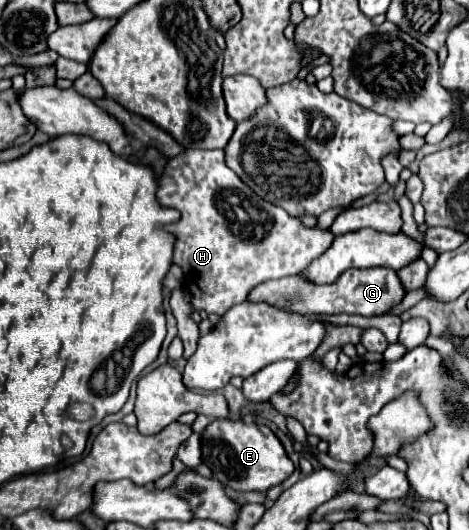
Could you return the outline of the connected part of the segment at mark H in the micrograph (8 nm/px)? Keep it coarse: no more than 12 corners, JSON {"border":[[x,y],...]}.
{"border":[[220,149],[158,181],[194,311],[302,273],[336,237],[260,199]]}

